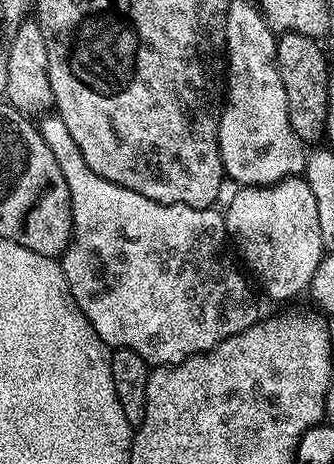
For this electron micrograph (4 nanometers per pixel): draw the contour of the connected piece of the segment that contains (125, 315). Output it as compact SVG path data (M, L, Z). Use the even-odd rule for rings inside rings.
M57 115L47 116L42 118L44 121L38 122L39 134L45 139L49 151L53 151L53 159L57 159L57 167L61 167L61 175L65 175L65 183L69 187L69 199L71 200L71 241L61 255L63 274L69 283L69 291L73 295L77 307L81 307L81 311L85 315L85 319L89 319L93 331L97 331L99 338L108 347L137 351L137 355L141 355L141 359L145 359L148 366L151 367L179 365L186 357L209 351L218 341L229 339L260 320L259 305L255 302L254 291L247 286L247 281L243 278L244 270L242 268L239 270L235 266L234 259L227 254L229 236L224 214L218 208L194 209L188 205L157 203L153 199L145 199L145 195L137 195L137 191L129 191L117 183L109 183L109 179L101 179L101 175L97 175L97 171L93 171L85 163L85 155L81 155L81 147L77 147L77 143L73 143L73 135L69 135L62 119Z

